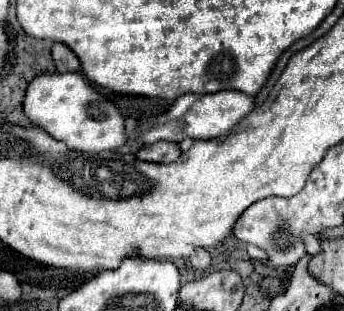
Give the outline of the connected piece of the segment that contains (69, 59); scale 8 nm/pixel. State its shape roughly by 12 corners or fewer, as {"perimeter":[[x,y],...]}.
{"perimeter":[[64,43],[52,45],[58,73],[78,71],[78,57]]}

